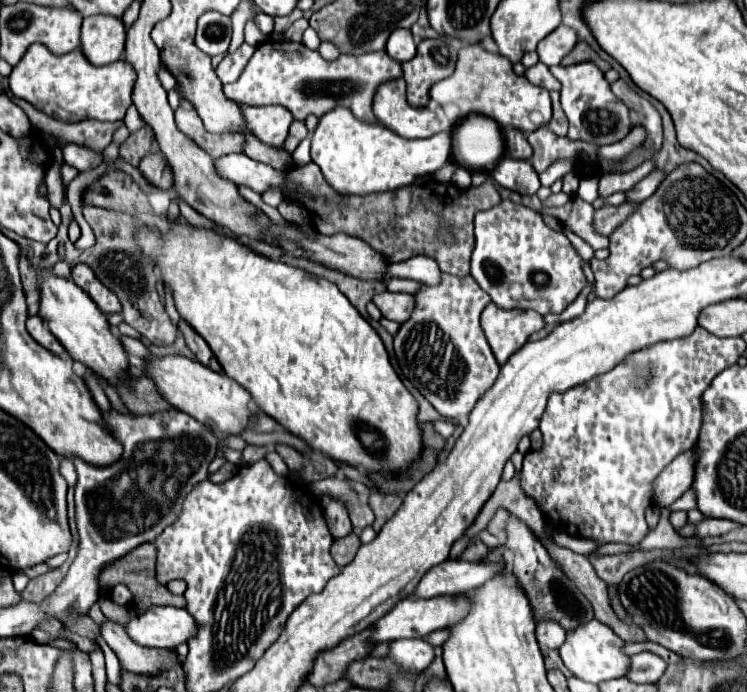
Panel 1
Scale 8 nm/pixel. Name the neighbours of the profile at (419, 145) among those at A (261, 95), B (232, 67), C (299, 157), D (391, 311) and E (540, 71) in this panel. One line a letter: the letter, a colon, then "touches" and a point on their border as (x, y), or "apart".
A: touches (352, 113)
B: apart
C: touches (310, 149)
D: apart
E: apart

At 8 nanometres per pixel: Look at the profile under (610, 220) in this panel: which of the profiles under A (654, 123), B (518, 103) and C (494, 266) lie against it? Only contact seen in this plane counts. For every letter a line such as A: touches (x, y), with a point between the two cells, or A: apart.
A: apart
B: apart
C: apart

